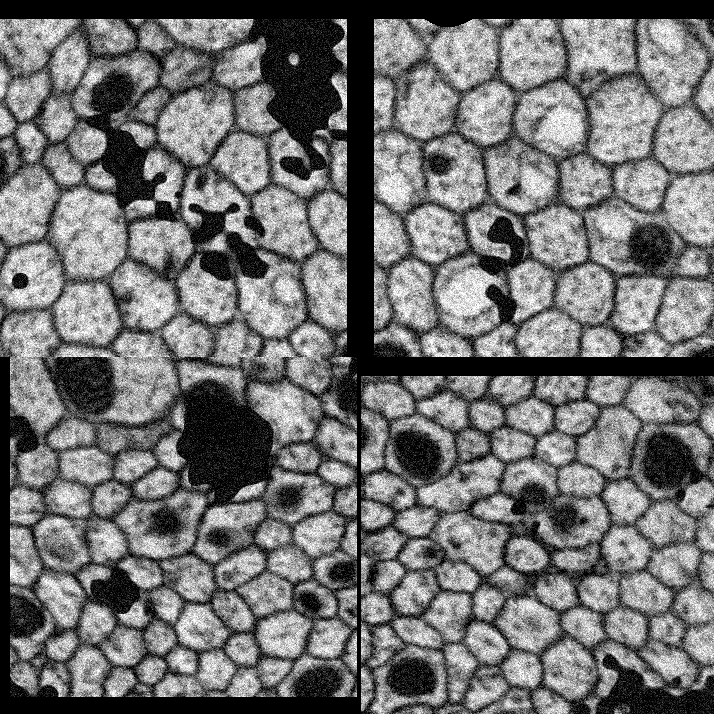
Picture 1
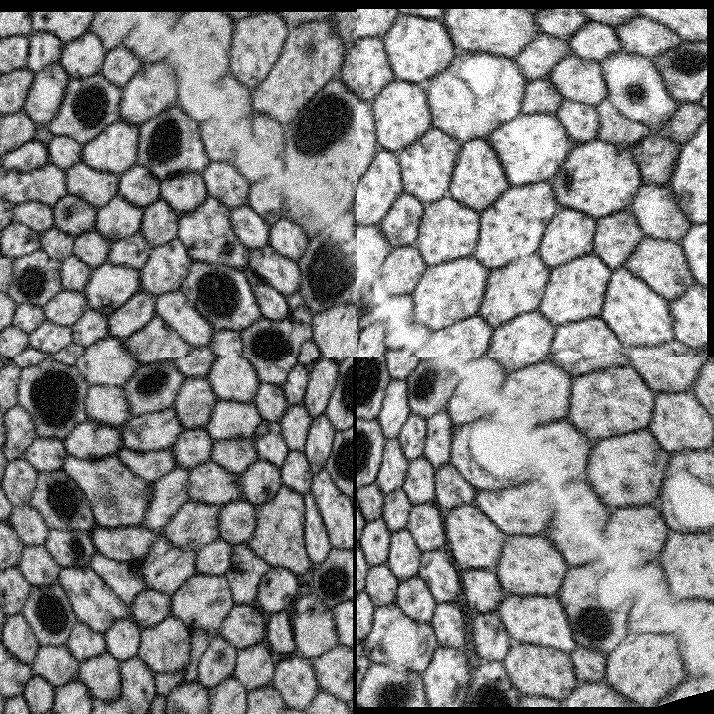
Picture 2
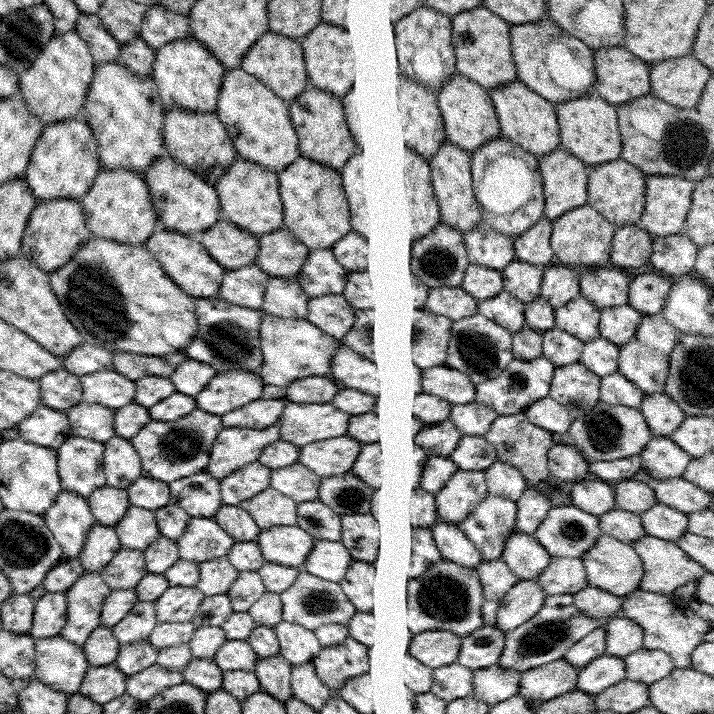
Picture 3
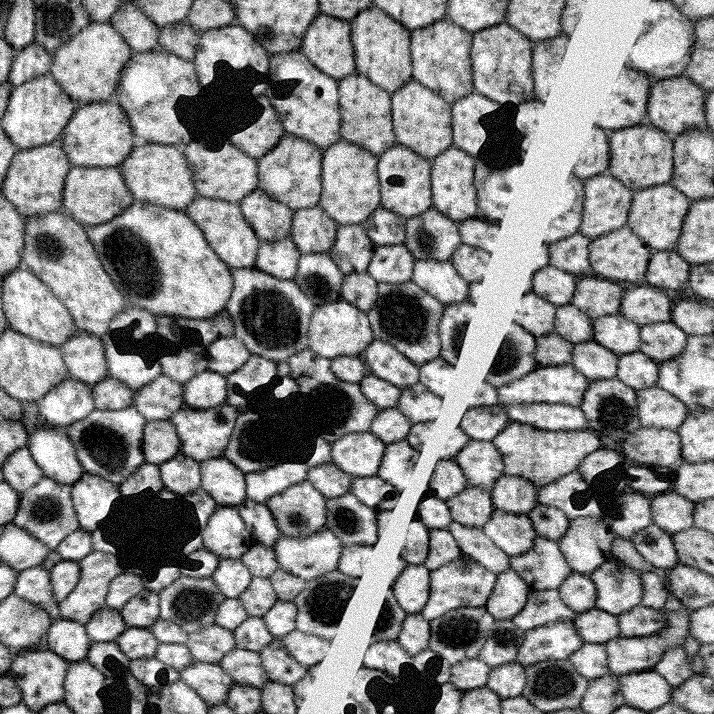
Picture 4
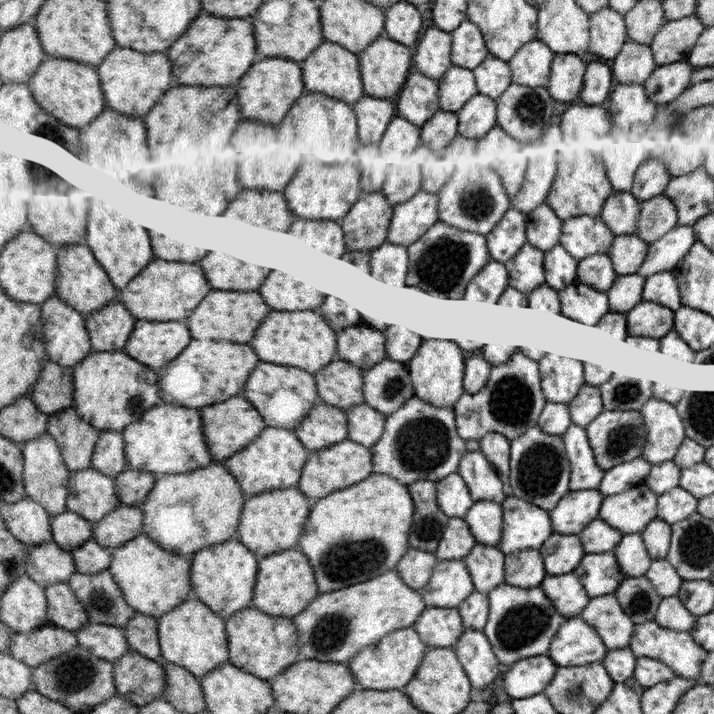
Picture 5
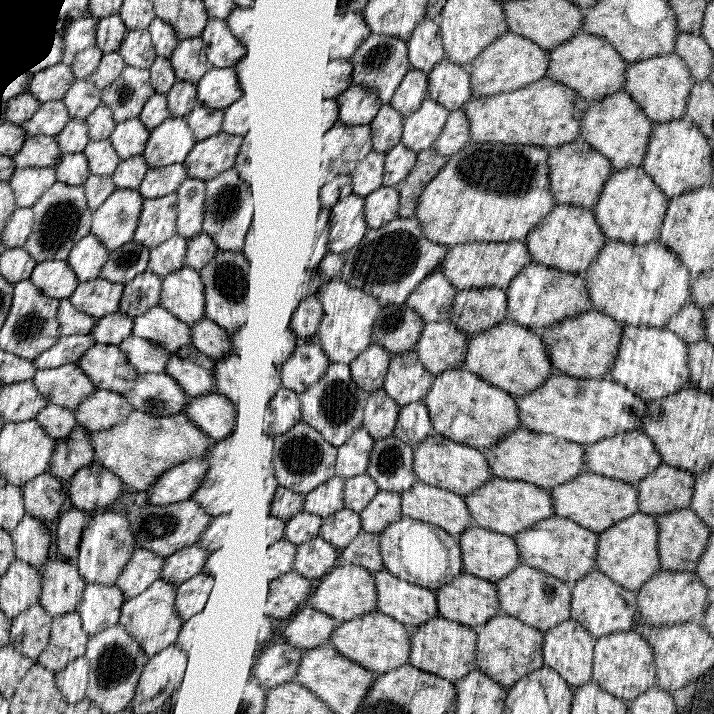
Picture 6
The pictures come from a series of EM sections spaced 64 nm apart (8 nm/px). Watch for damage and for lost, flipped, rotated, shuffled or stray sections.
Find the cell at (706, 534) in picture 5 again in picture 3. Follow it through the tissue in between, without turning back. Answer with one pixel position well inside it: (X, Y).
(180, 605)

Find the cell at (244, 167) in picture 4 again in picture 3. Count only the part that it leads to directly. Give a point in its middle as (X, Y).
(185, 205)

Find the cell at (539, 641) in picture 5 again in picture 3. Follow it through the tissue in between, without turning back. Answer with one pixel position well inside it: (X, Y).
(79, 462)

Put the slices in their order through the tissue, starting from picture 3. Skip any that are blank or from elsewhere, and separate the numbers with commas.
3, 1, 6, 2, 4, 5

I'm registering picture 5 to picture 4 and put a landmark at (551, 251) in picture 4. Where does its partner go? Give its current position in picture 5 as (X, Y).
(364, 138)

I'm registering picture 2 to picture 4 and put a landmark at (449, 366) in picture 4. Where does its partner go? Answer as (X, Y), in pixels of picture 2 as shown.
(329, 445)

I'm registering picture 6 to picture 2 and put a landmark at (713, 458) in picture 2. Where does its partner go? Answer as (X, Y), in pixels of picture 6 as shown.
(567, 694)

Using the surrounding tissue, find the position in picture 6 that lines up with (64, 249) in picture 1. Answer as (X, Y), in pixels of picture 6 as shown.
(638, 257)

